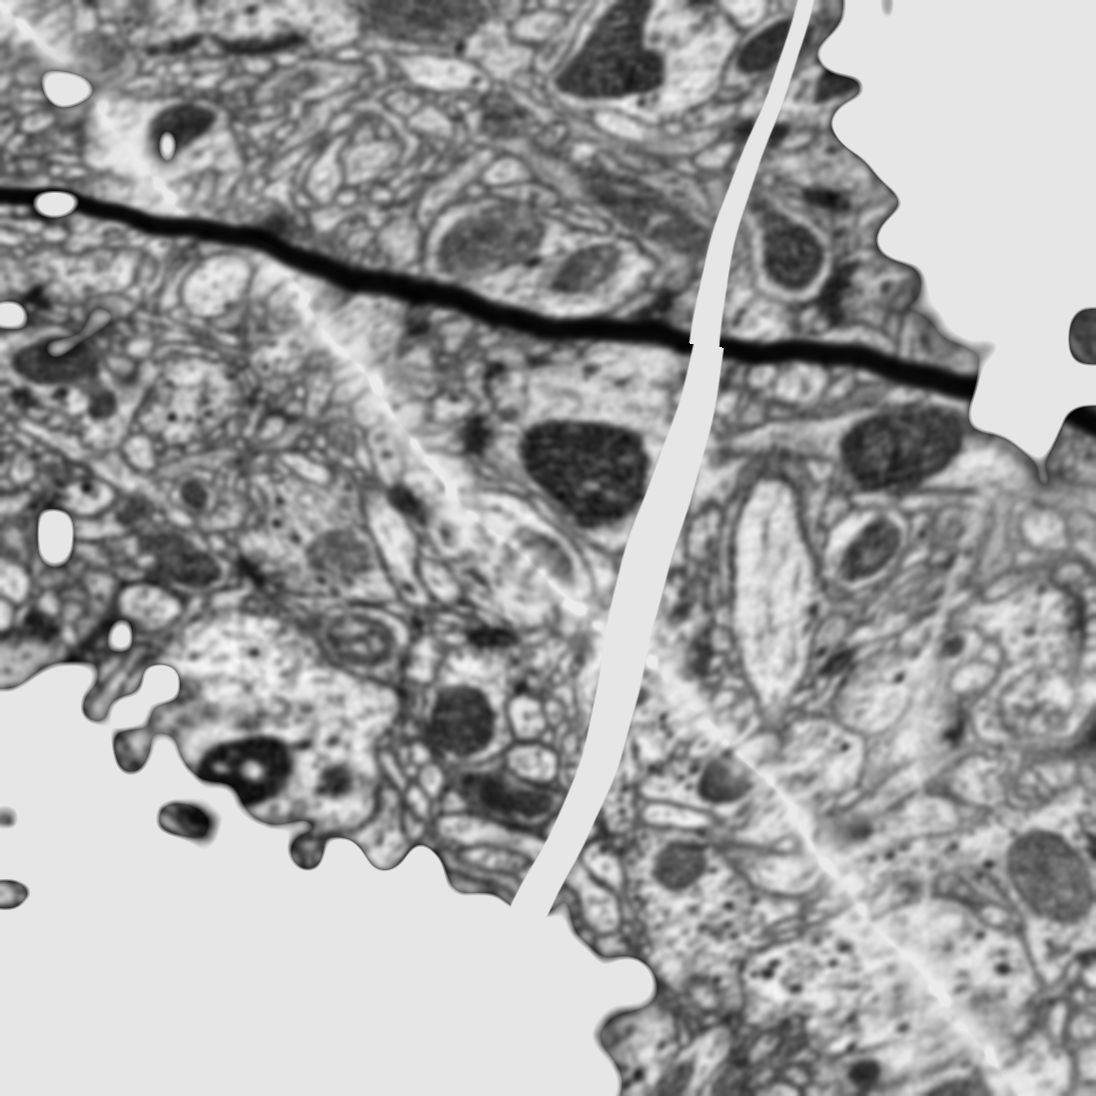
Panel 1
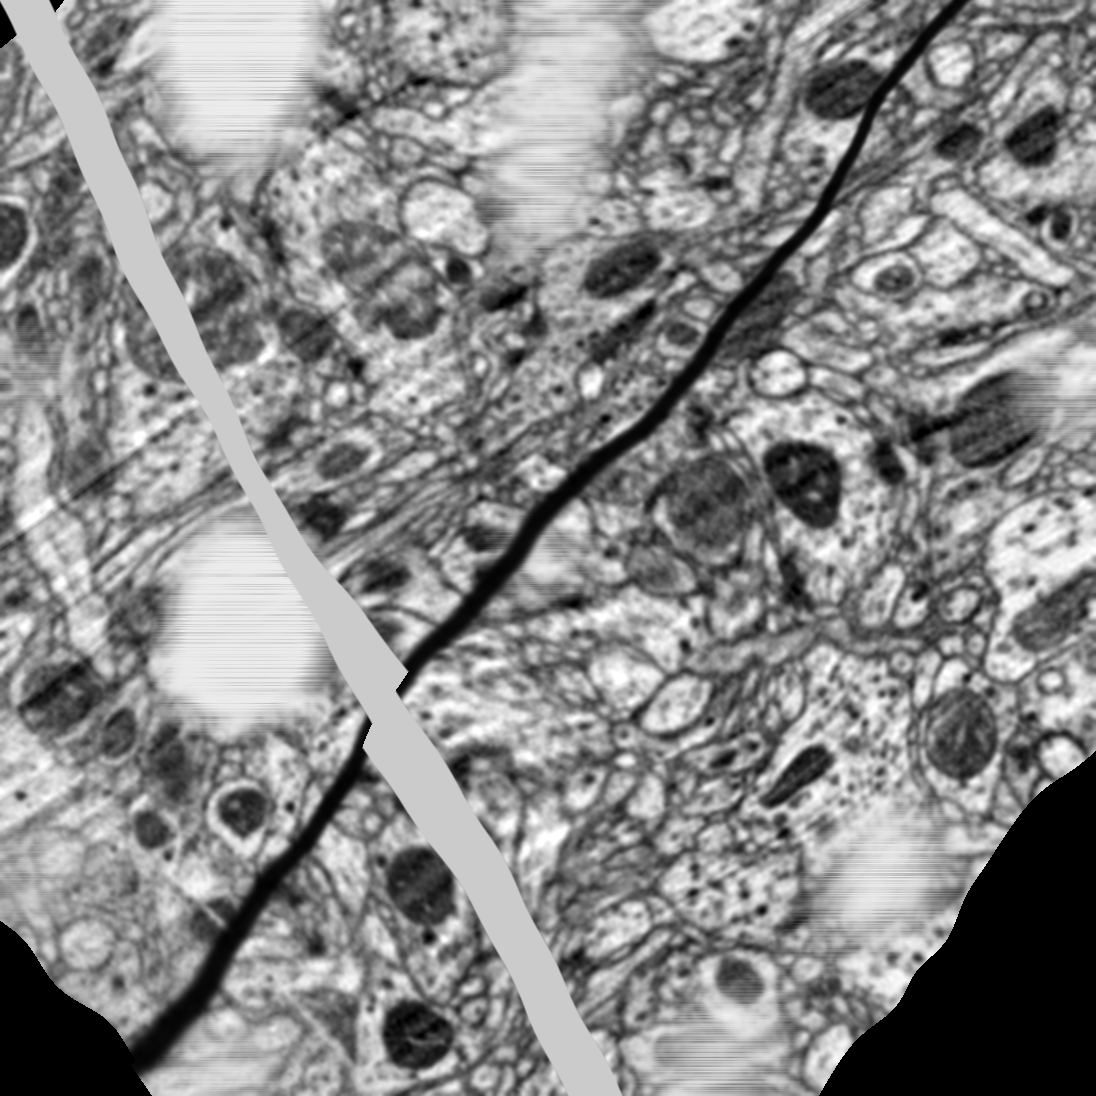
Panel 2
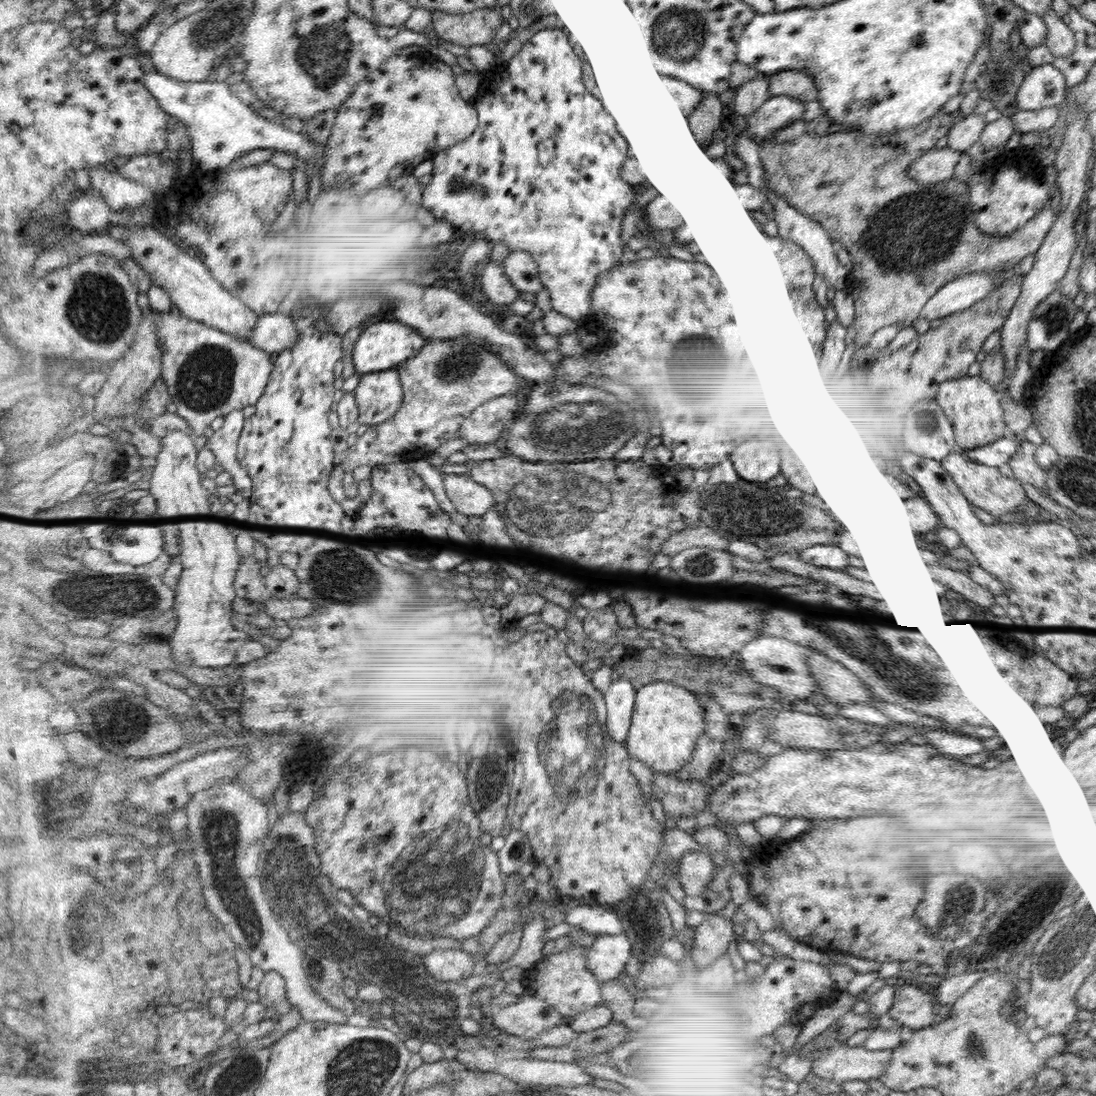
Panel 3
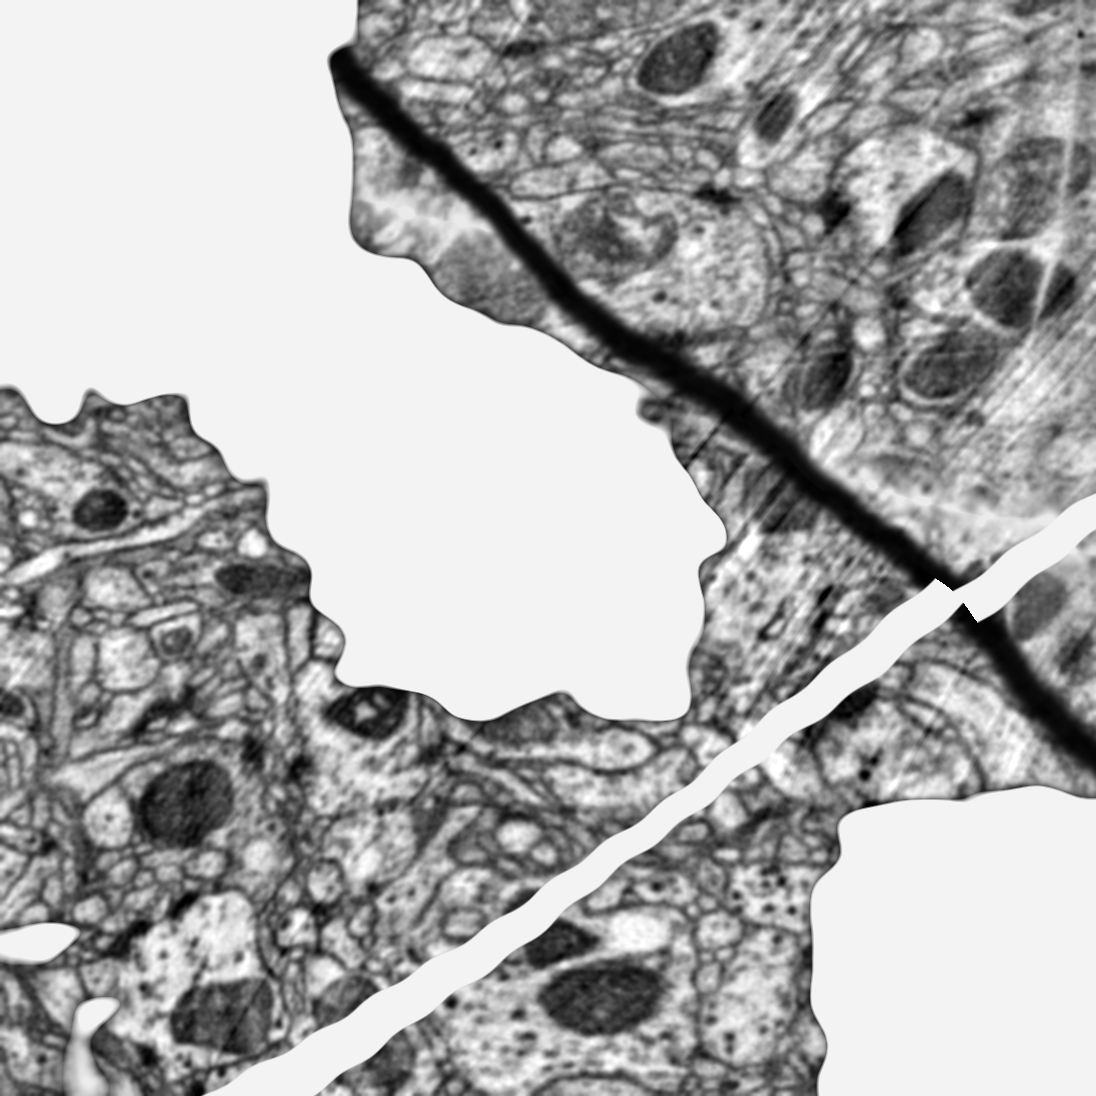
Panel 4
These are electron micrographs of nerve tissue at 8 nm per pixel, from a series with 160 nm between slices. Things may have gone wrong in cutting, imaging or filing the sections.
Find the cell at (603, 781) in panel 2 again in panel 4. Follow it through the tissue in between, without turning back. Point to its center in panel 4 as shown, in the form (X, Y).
(709, 749)

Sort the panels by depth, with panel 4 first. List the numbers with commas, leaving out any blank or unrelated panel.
4, 2, 3, 1

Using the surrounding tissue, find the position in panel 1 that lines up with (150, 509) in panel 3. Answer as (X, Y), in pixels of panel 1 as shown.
(818, 639)

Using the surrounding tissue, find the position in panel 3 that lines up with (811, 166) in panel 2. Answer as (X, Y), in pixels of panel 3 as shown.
(1047, 617)

